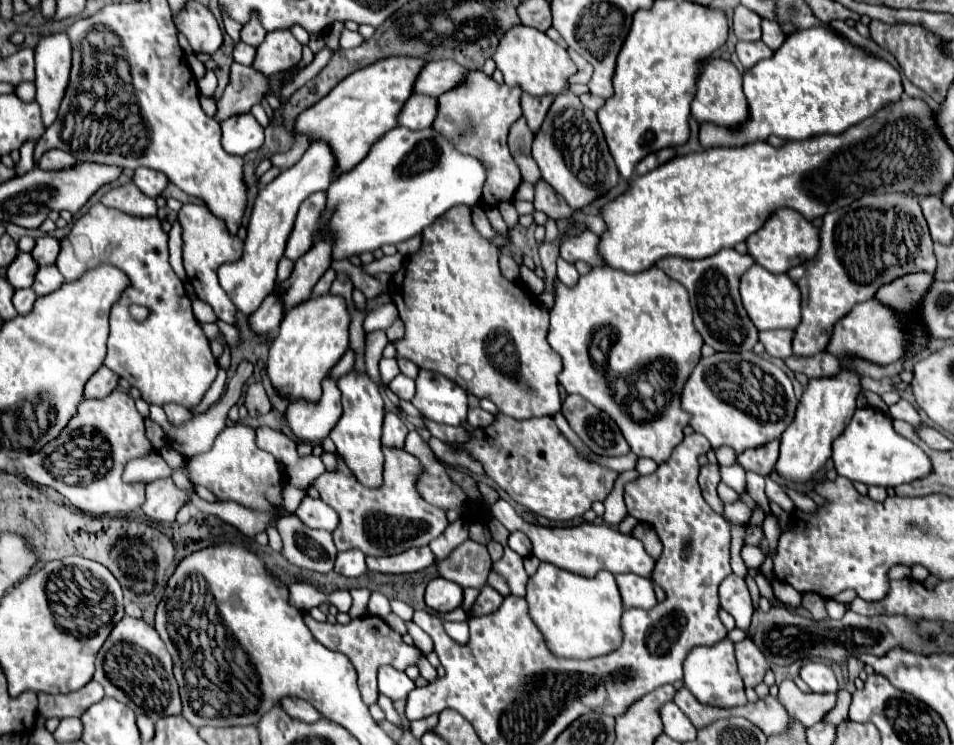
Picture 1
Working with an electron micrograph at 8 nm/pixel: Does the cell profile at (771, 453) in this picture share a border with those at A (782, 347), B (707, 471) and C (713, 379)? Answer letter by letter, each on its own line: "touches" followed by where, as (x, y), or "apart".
A: apart
B: apart
C: touches (759, 445)

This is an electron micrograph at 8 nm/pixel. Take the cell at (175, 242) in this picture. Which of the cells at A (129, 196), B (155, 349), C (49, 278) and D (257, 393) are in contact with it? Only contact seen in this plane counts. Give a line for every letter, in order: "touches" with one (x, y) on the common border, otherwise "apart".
A: apart
B: touches (169, 261)
C: apart
D: apart

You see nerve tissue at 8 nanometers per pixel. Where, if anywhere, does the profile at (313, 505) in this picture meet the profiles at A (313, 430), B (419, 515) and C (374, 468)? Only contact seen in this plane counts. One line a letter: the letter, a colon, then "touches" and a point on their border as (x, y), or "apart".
A: apart
B: touches (333, 510)
C: apart

